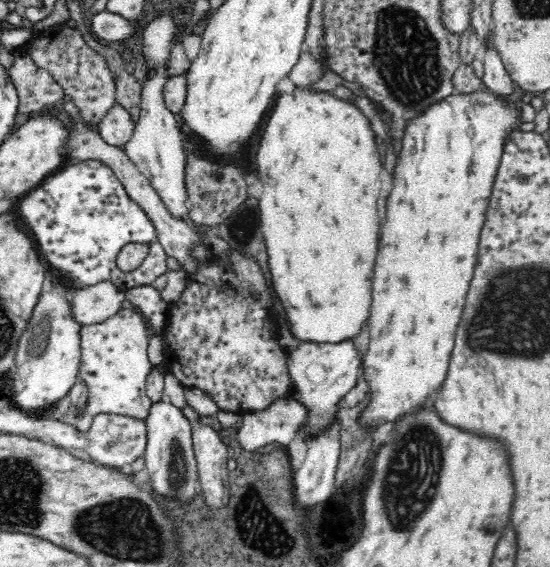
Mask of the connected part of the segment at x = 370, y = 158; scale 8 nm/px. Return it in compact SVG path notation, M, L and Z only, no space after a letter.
M310 85L296 87L292 94L281 93L274 102L270 119L258 148L258 166L264 180L261 197L259 199L261 212L261 228L264 234L268 252L268 272L272 274L274 291L280 297L280 305L284 306L288 315L290 332L300 341L314 341L317 343L335 343L342 339L352 338L360 332L362 322L368 318L370 302L372 302L372 278L374 278L374 258L378 252L378 230L380 230L380 216L378 216L378 192L380 192L380 172L382 160L376 145L376 134L370 126L370 120L362 114L362 110L352 100L336 98L330 92L314 90Z

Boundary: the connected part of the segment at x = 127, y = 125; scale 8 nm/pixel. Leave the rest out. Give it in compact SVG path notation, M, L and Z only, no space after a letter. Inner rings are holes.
M116 104L98 124L98 134L108 144L122 147L128 142L136 128L137 121L122 105Z

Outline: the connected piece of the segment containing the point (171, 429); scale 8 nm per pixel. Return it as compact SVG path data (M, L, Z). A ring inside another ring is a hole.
M162 398L149 406L144 421L147 433L145 466L154 489L168 499L190 502L195 497L198 469L193 449L192 425L188 417L178 404Z

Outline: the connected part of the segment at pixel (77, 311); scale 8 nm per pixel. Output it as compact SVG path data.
M104 281L77 289L70 300L76 321L88 326L116 316L126 300L126 290L120 288L114 282Z

